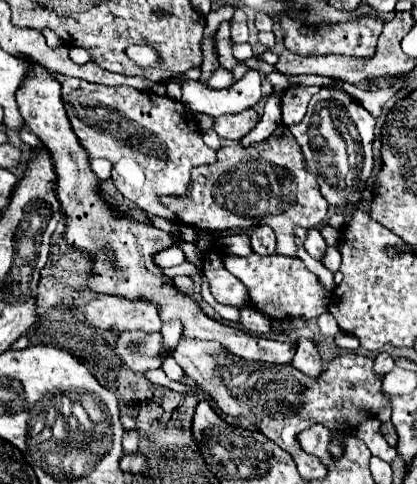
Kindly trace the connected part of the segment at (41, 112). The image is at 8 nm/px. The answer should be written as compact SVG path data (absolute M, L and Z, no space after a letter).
M33 73L33 77L25 77L25 85L17 89L17 105L21 117L25 119L25 125L49 149L57 173L57 197L65 211L65 239L93 257L93 275L89 275L87 279L89 289L97 293L127 297L127 299L153 301L159 305L159 313L163 321L179 319L183 323L185 337L219 341L229 353L241 359L281 363L281 365L291 363L297 349L295 343L265 339L259 335L245 333L237 327L223 325L207 317L191 297L177 293L171 287L173 279L163 275L161 267L153 263L153 255L161 249L171 247L173 237L165 231L155 229L153 225L137 223L129 217L119 217L117 211L111 209L99 197L101 181L93 175L89 167L89 157L85 155L85 149L79 145L69 125L69 119L65 117L65 105L61 101L61 85L55 77L49 77L49 73Z

